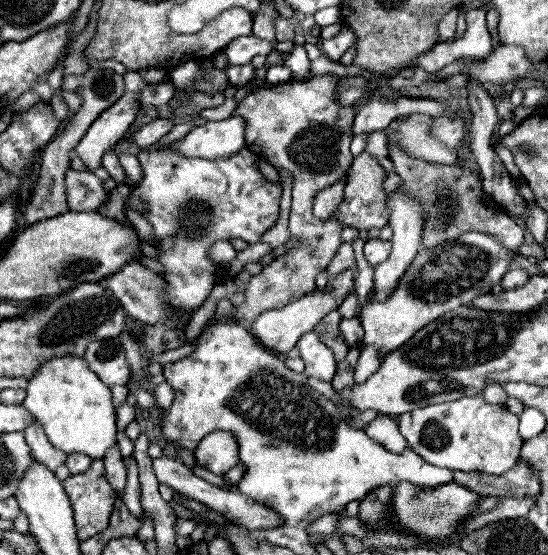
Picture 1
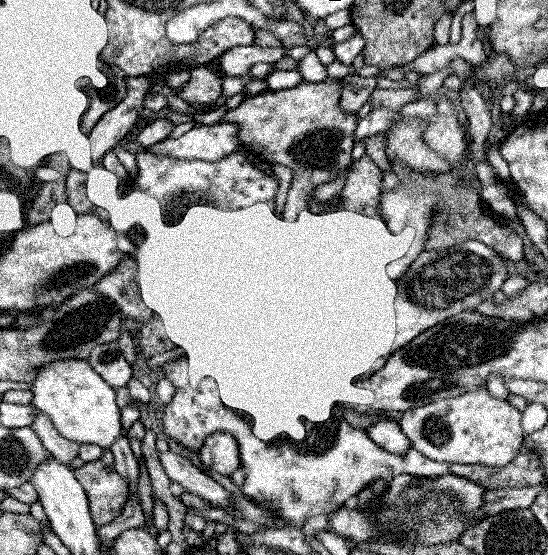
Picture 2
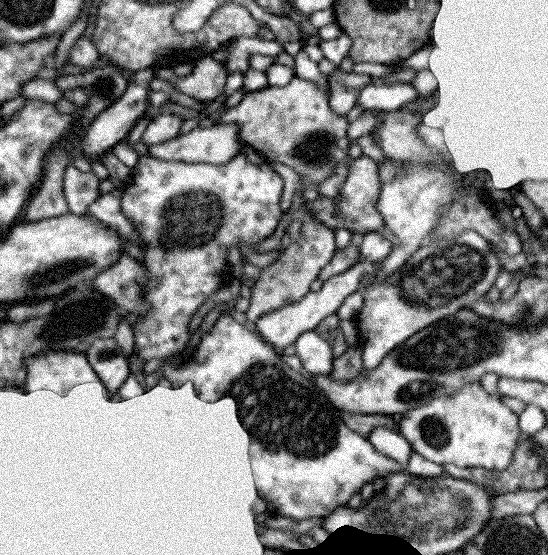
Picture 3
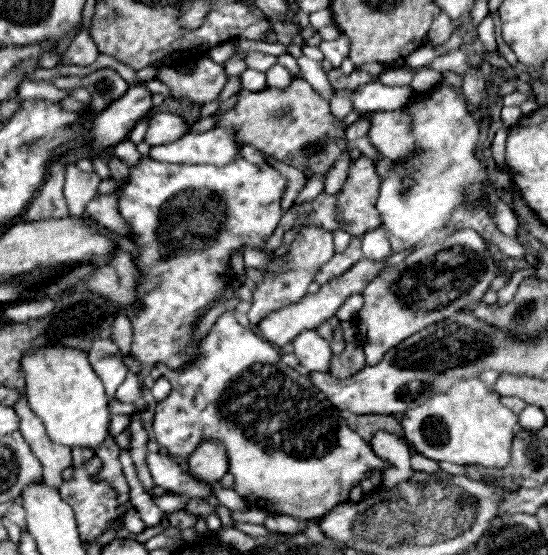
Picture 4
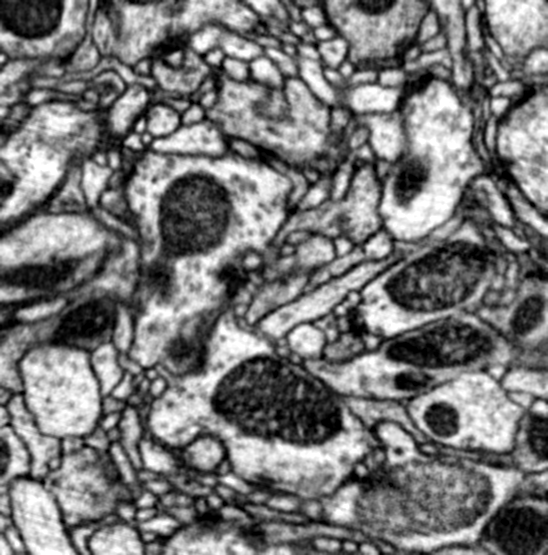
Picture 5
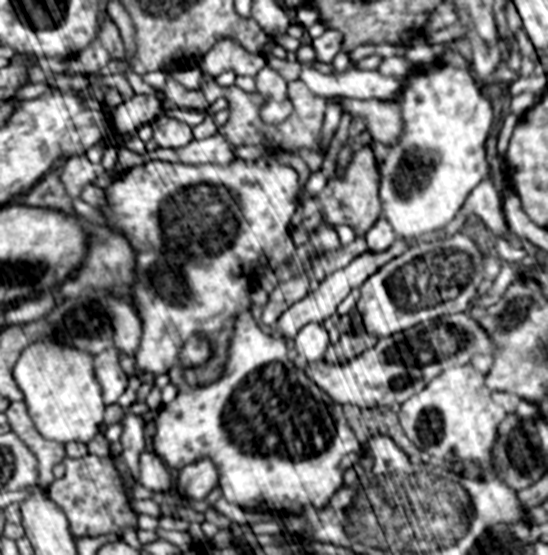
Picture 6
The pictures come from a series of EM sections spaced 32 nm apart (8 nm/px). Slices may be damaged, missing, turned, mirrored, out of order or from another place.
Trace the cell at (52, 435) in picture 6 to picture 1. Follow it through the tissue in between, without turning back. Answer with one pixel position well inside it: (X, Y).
(76, 409)

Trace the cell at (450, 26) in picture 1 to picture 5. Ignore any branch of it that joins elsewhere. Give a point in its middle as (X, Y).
(429, 28)

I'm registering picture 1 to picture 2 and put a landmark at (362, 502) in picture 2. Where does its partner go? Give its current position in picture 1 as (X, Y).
(365, 504)

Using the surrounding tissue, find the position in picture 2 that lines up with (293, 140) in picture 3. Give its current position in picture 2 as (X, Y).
(294, 140)

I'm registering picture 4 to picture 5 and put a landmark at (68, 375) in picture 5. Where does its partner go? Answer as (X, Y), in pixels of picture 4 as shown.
(69, 375)

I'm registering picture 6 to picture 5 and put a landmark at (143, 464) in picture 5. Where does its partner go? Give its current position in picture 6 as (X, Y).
(144, 482)

